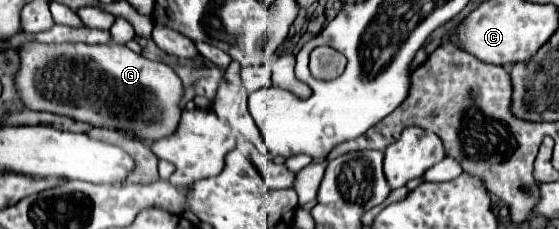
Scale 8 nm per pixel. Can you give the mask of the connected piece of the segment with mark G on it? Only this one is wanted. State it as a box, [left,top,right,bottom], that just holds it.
[16,44,182,140]

